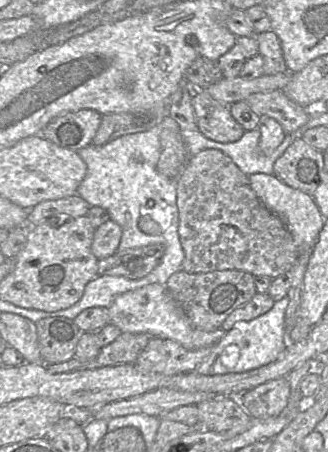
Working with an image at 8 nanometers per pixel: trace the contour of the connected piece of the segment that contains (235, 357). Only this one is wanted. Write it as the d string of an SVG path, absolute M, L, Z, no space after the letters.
M285 296L276 301L267 313L251 321L237 322L231 330L226 331L223 337L212 346L211 354L194 372L208 376L243 373L278 360L289 344L285 325L285 315L289 302L289 297Z

